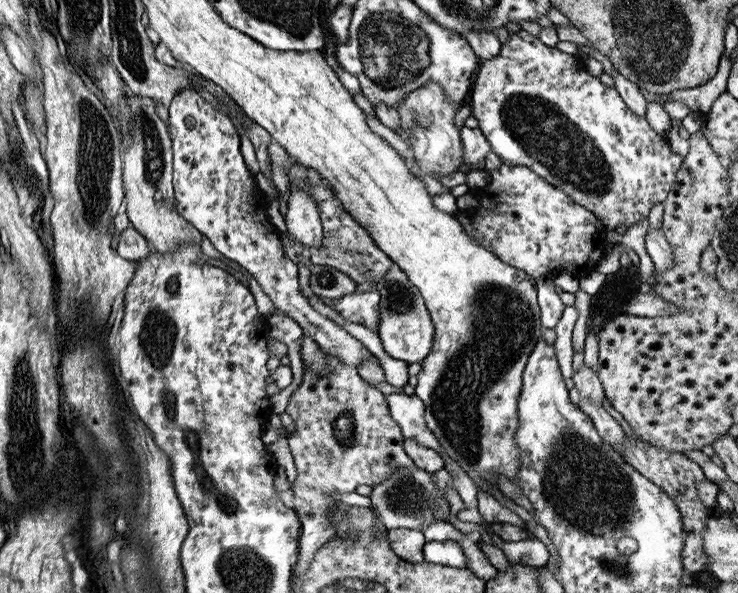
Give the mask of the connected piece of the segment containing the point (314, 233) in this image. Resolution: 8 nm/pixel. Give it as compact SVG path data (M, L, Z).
M291 182L291 194L287 198L287 212L283 218L289 236L303 248L317 250L323 246L323 220L317 210L319 206L315 206L311 194L295 188Z

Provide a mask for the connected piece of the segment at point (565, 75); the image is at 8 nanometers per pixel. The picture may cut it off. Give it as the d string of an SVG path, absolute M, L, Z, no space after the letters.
M527 30L509 32L499 54L479 62L467 102L491 152L501 158L503 166L531 168L543 180L569 194L577 206L593 212L607 230L615 230L619 224L629 228L649 218L655 204L663 204L671 194L683 164L683 158L671 152L667 134L659 136L651 130L647 116L639 118L625 106L615 88L607 88L597 78L589 76L583 60L543 44Z

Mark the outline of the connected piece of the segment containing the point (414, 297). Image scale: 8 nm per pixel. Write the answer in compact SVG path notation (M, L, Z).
M393 264L387 274L381 278L379 284L379 294L381 294L381 302L379 302L379 338L383 344L383 352L389 358L395 360L405 360L409 364L419 362L427 358L427 354L431 352L433 346L433 332L435 326L431 322L429 310L421 298L421 292L417 286L413 286L407 278L407 274Z

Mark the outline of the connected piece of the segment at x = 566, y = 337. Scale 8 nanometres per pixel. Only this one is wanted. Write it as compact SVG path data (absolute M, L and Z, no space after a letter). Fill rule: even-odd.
M567 306L563 316L559 318L557 326L553 328L557 332L557 338L555 338L555 344L553 344L553 350L555 350L555 358L557 358L557 366L561 370L561 376L567 380L567 386L575 386L575 382L571 380L573 378L573 366L571 366L571 360L575 356L573 352L573 346L571 346L571 334L573 334L573 328L577 324L577 318L579 318L579 312L575 306Z

